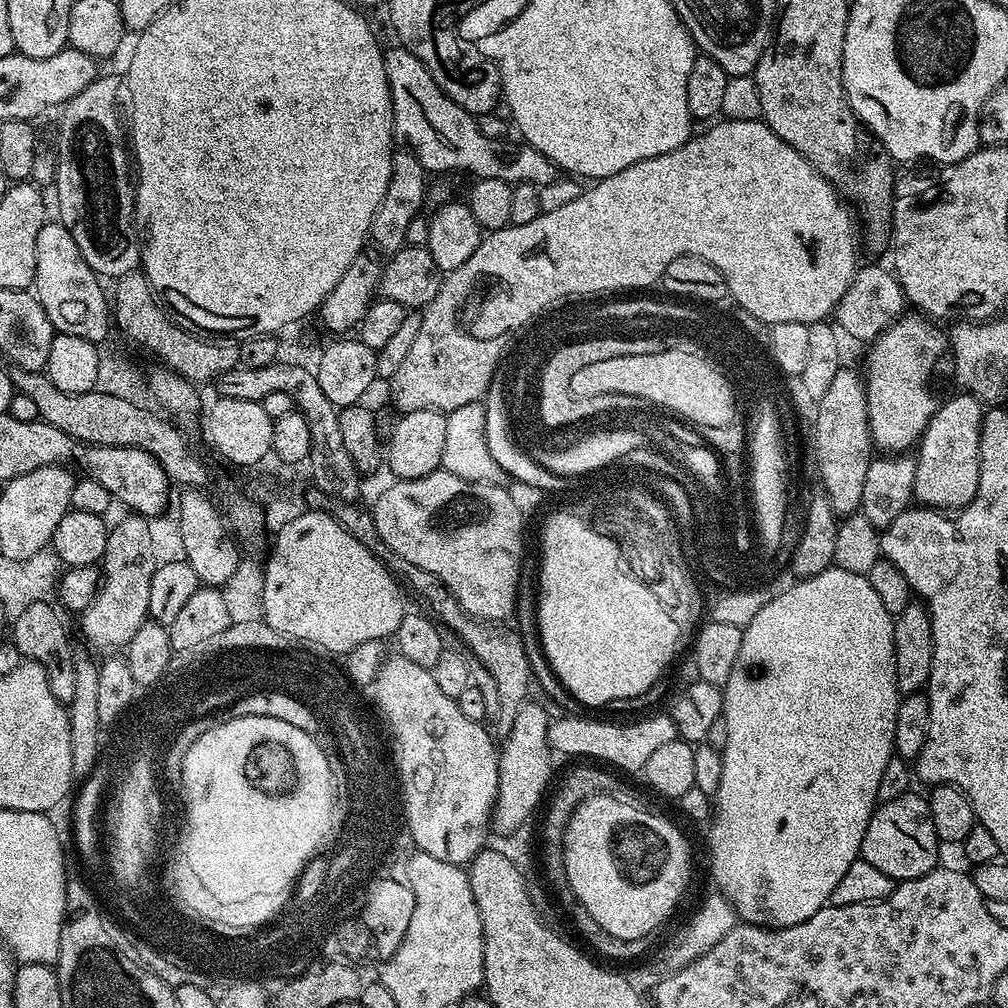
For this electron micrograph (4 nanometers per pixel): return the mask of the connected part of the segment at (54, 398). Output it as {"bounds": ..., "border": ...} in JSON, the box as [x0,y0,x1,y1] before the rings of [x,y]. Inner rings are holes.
{"bounds":[10,368,194,476],"border":[[[12,368],[10,375],[13,389],[19,395],[31,398],[34,406],[38,406],[38,417],[43,423],[62,430],[81,444],[141,448],[160,463],[168,476],[176,472],[176,456],[188,456],[194,450],[171,419],[155,412],[143,412],[124,397],[112,397],[96,391],[67,396],[58,390],[58,386],[54,386],[54,382],[48,380],[47,375],[27,372],[21,368]]]}

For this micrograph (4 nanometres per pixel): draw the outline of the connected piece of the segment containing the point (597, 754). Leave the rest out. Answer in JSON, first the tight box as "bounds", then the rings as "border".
{"bounds":[548,715,677,772],"border":[[[671,715],[648,716],[645,720],[636,720],[633,724],[607,724],[604,720],[583,720],[580,716],[564,716],[561,720],[553,719],[548,725],[548,742],[553,753],[564,756],[593,756],[596,760],[605,760],[608,764],[613,764],[616,768],[625,768],[632,772],[643,769],[646,758],[654,754],[654,750],[659,750],[666,746],[666,742],[677,739],[676,722]]]}

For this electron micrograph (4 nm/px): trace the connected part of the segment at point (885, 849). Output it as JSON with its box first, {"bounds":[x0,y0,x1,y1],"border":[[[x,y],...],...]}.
{"bounds":[860,790,942,882],"border":[[[909,790],[893,800],[883,801],[873,812],[862,838],[860,856],[878,866],[894,882],[917,880],[938,867],[942,841],[936,834],[934,818],[927,799],[916,790]]]}

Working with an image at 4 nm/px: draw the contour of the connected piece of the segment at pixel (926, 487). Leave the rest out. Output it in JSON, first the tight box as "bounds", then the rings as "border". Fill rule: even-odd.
{"bounds":[913,394,985,510],"border":[[[967,394],[952,396],[941,403],[929,420],[928,428],[918,441],[920,453],[915,453],[913,497],[921,505],[937,510],[959,510],[967,506],[976,496],[980,477],[980,427],[984,421],[985,409],[979,400]]]}

